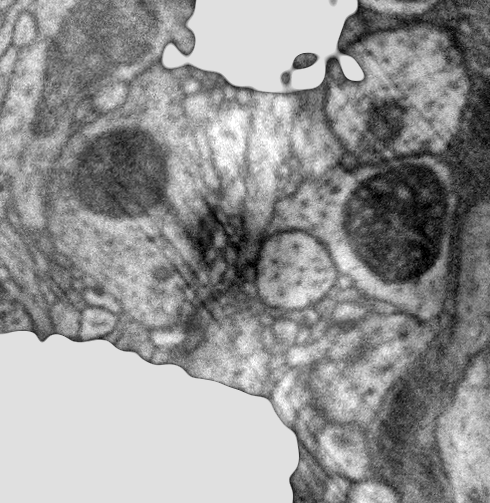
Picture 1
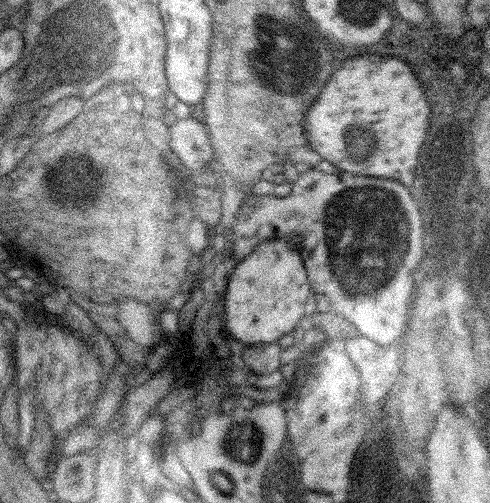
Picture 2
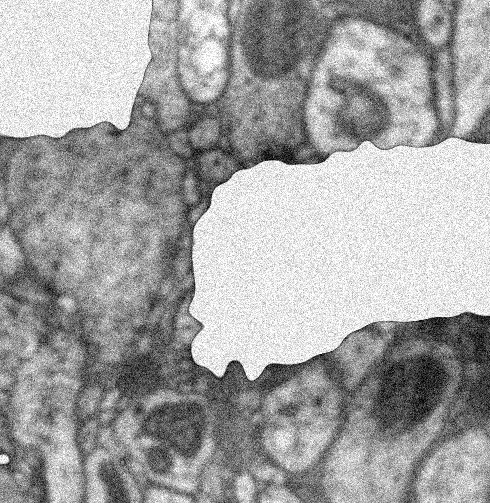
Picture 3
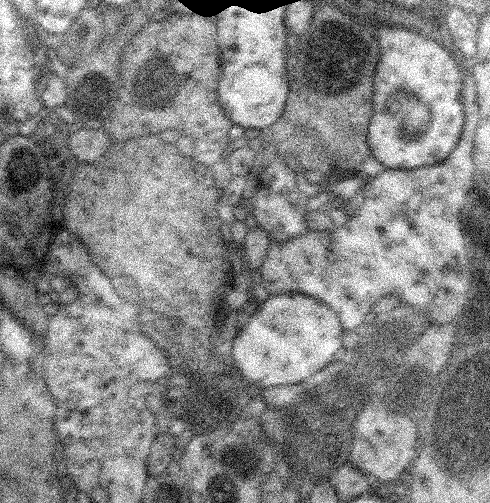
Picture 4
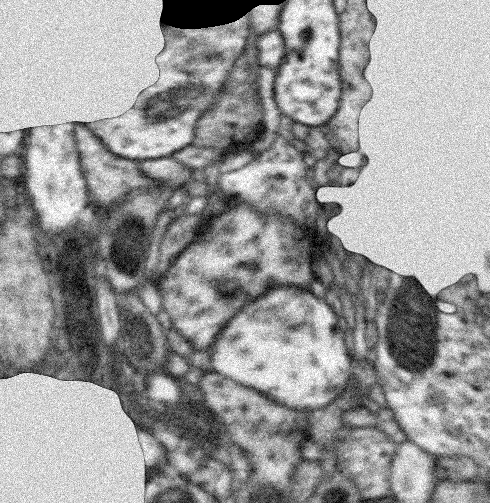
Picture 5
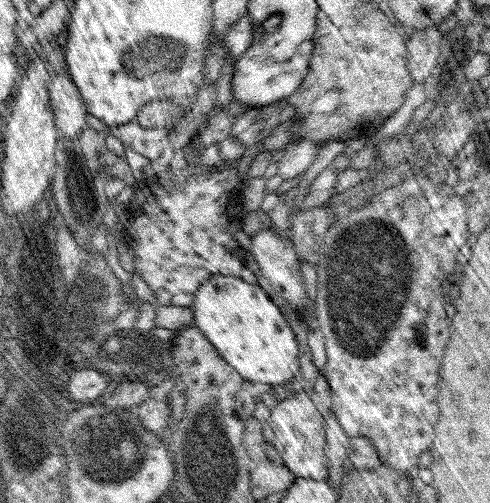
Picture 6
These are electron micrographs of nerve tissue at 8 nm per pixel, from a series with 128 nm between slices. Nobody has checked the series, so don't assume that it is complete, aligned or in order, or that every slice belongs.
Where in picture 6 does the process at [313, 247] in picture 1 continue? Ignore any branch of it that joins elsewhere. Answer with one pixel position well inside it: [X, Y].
[243, 322]

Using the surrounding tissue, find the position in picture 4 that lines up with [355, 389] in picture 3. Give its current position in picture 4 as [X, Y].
[427, 400]

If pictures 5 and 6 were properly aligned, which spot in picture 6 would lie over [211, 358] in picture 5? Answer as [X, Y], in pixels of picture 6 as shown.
[181, 310]

